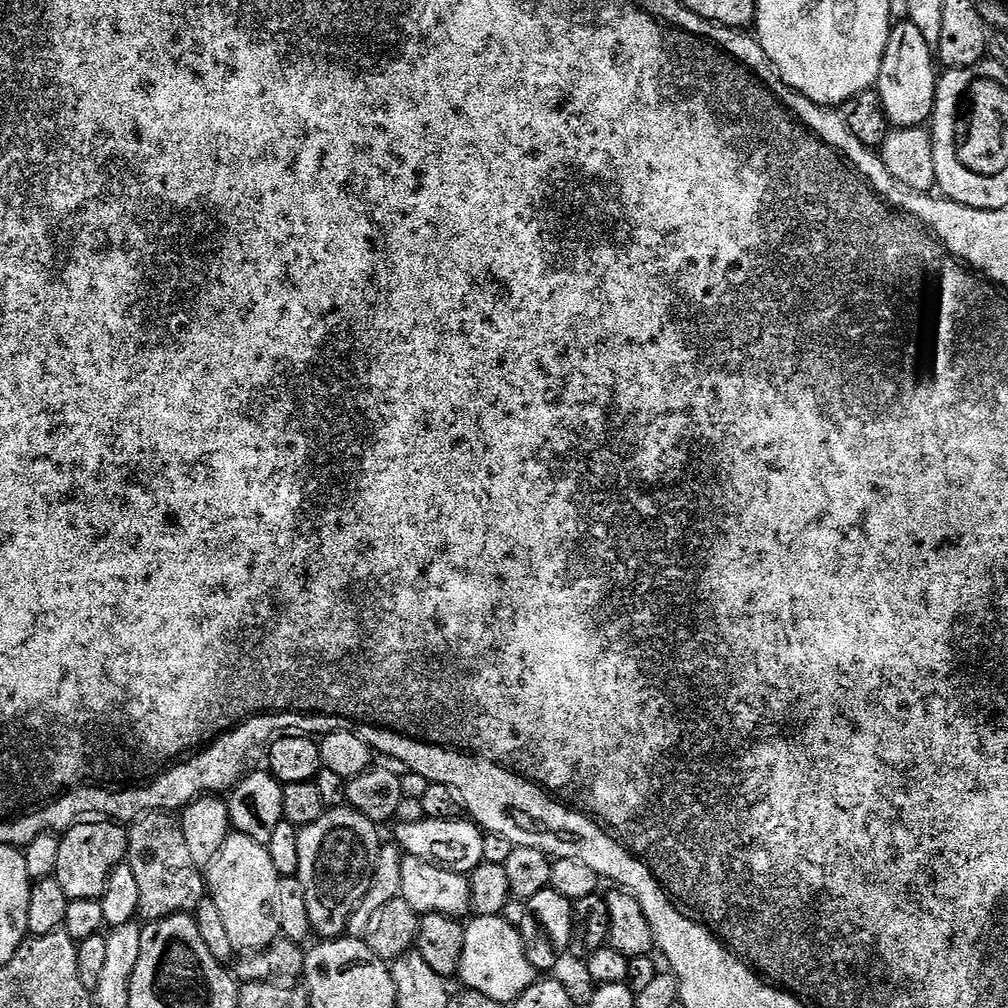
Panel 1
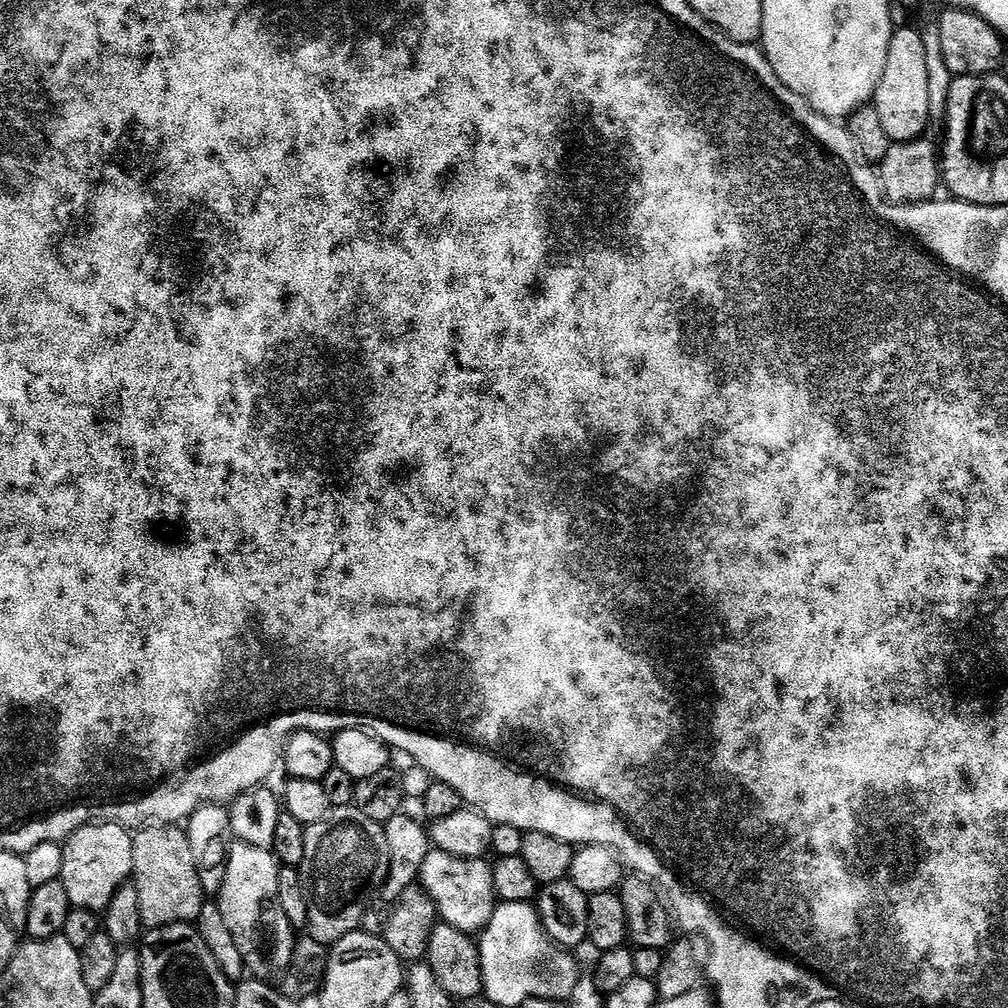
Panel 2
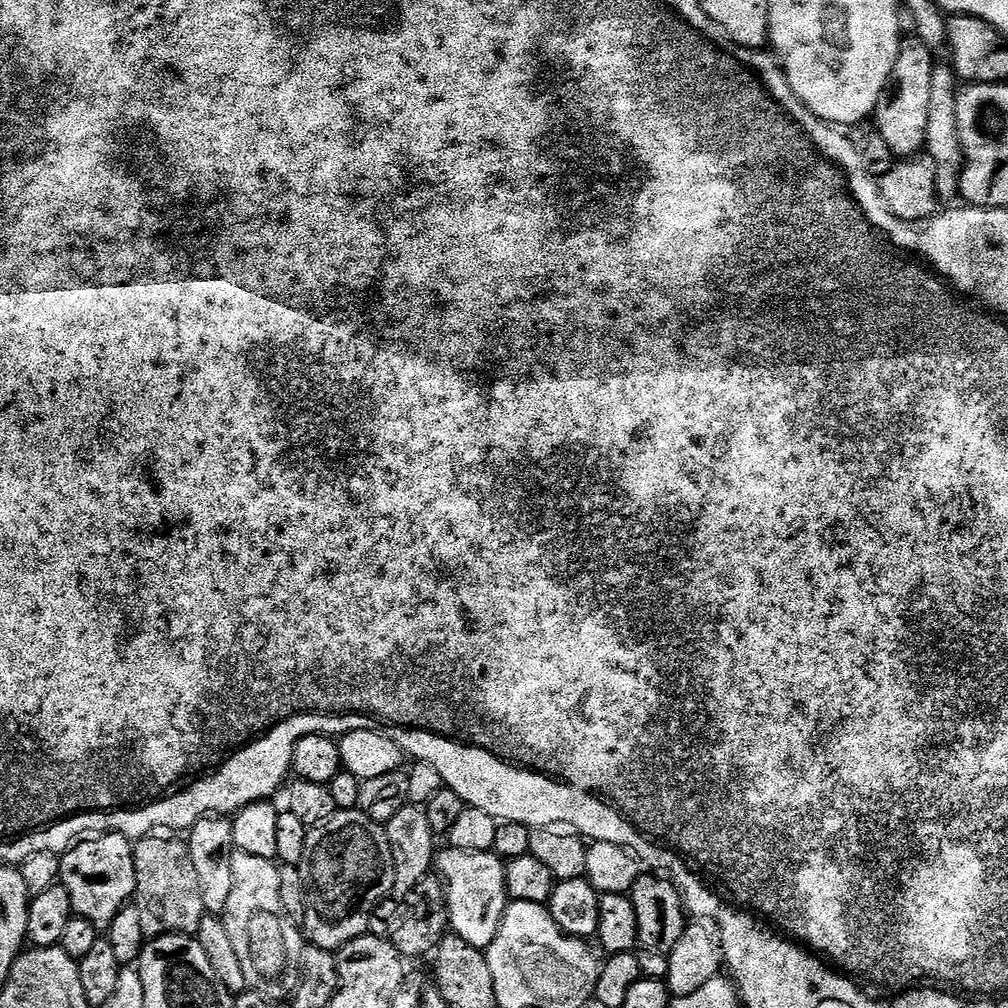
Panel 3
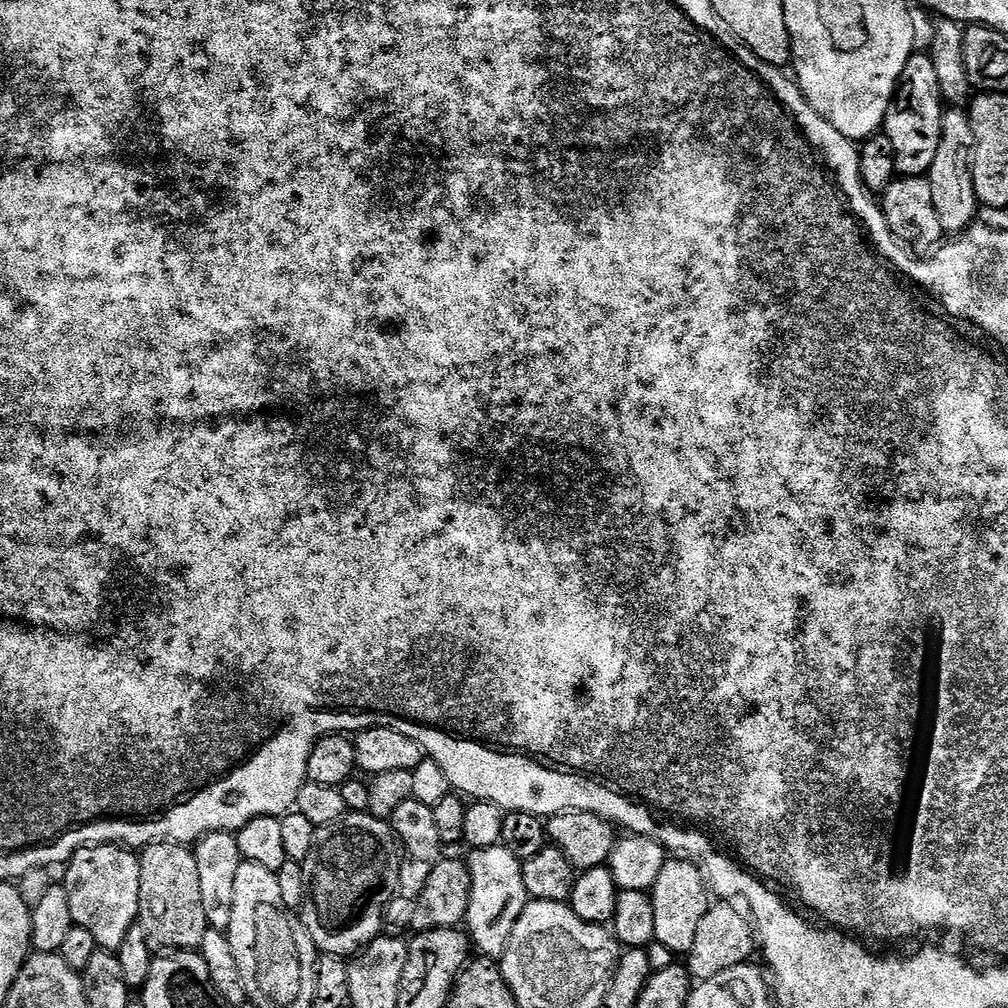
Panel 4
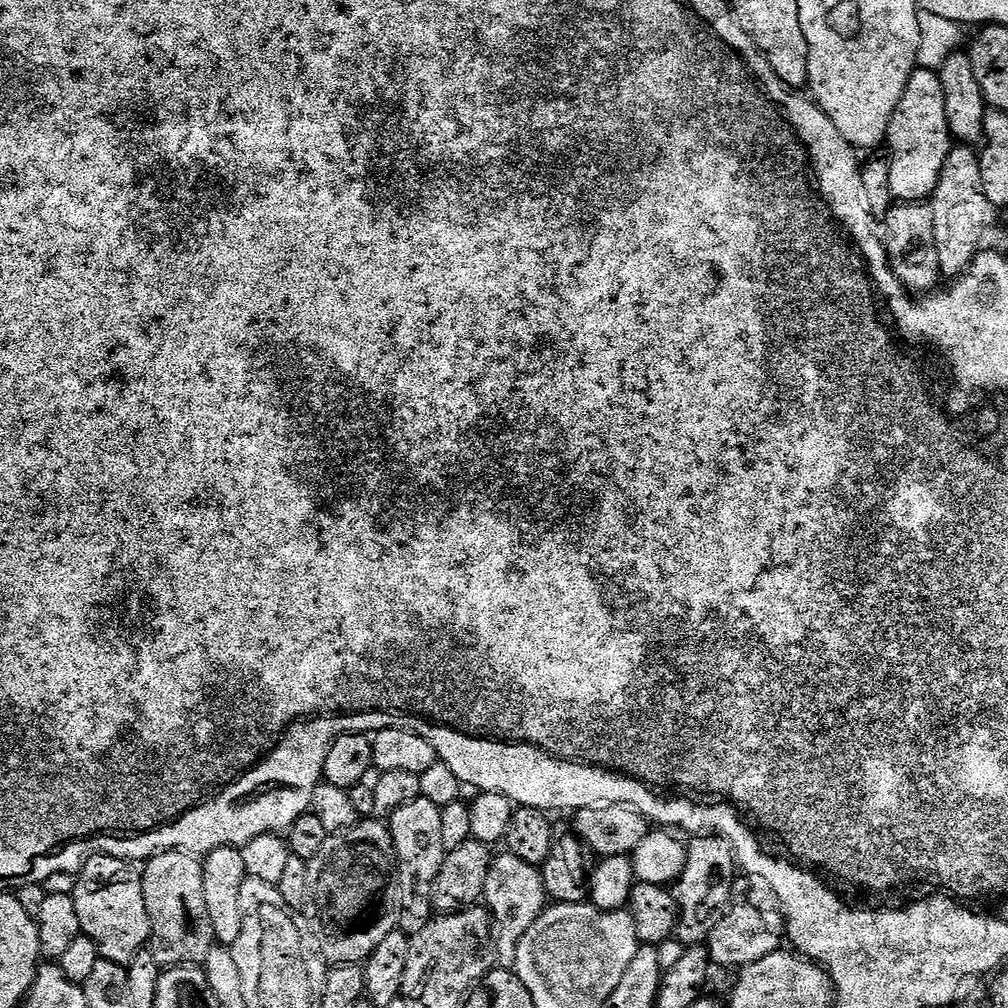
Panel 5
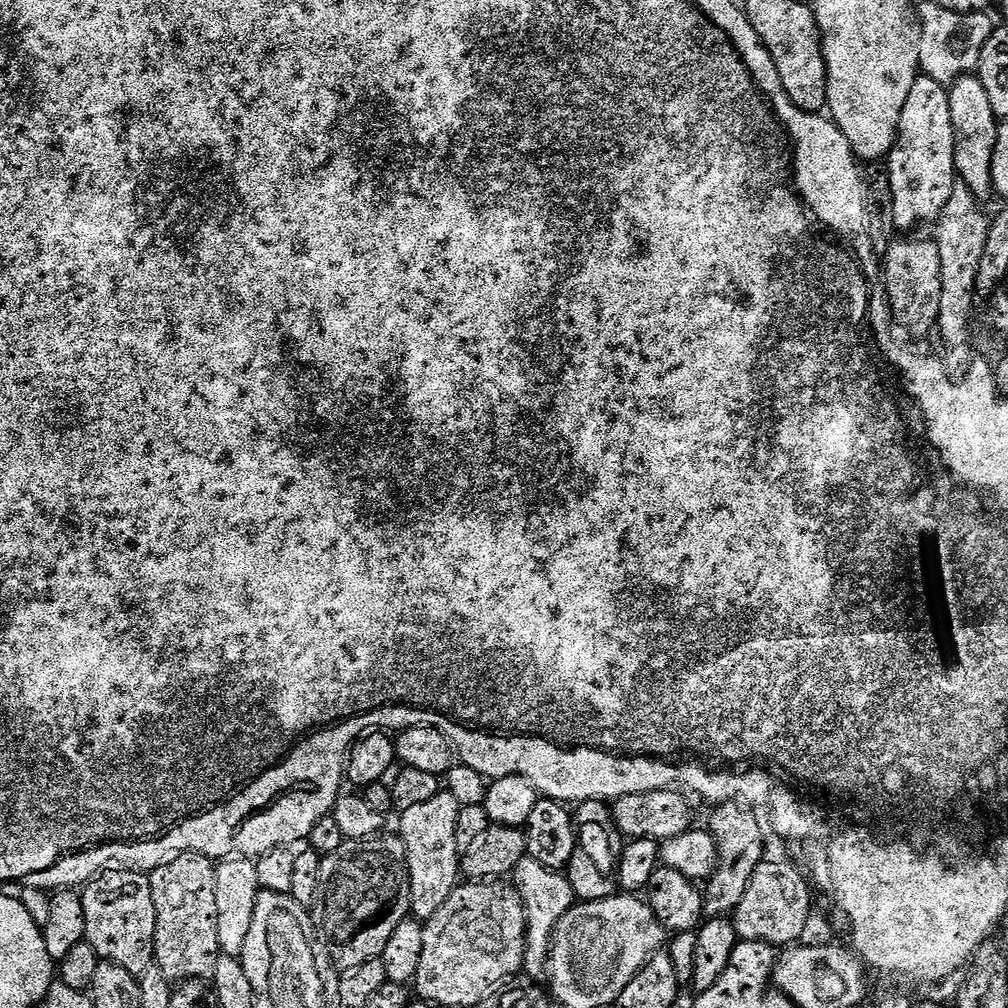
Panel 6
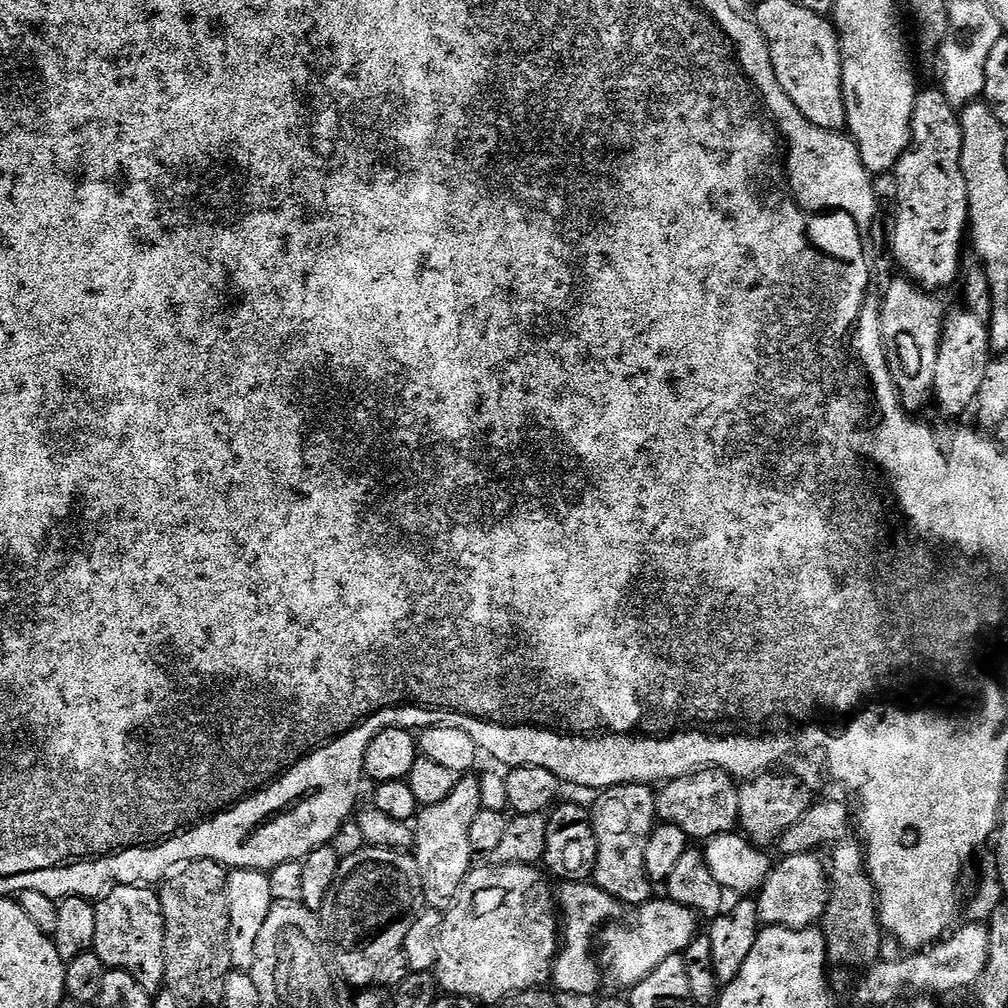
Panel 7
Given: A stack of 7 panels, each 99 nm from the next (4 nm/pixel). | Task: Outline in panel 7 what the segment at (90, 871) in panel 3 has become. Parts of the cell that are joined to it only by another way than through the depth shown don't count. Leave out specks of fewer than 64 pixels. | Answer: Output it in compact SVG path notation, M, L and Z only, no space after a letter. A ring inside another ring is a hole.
M118 884L109 887L95 901L94 942L92 951L102 958L105 969L117 972L128 972L147 992L156 994L165 985L164 966L164 915L157 889L139 884Z

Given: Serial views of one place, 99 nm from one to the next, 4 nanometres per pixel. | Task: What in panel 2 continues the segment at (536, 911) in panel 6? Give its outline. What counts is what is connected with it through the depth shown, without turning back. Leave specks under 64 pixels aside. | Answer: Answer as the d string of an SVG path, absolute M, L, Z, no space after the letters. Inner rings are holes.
M429 851L426 862L422 862L419 883L436 907L439 919L463 932L479 933L496 910L492 864L487 859L454 860L442 852Z

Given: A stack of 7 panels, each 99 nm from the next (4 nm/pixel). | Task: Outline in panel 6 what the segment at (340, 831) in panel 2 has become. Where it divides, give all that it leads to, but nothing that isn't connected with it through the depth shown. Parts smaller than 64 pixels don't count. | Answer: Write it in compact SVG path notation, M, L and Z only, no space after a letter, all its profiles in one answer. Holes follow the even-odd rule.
M381 834L370 840L345 840L334 854L322 859L320 875L320 893L314 905L314 932L324 943L328 956L343 970L355 970L371 960L383 957L386 942L394 935L394 930L409 919L410 874L408 873L408 855L399 835Z

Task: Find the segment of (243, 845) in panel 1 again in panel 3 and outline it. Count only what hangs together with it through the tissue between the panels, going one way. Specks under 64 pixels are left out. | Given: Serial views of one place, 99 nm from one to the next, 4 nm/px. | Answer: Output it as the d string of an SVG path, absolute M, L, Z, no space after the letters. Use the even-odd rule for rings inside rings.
M233 851L232 874L234 884L230 889L230 912L240 912L240 916L248 914L248 946L252 946L254 960L252 968L242 968L246 974L246 982L251 991L267 1000L287 1001L300 983L300 963L306 947L306 937L301 925L296 924L282 908L254 908L256 904L282 904L280 885L280 868L276 860L257 858L254 854Z

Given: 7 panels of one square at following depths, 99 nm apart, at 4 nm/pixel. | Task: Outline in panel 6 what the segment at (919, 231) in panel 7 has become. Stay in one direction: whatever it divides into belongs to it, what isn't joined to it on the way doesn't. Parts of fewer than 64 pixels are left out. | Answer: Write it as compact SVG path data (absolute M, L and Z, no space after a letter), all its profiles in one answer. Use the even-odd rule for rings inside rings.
M919 75L910 86L902 118L898 122L896 144L886 157L890 174L891 223L904 230L916 230L919 224L939 220L958 177L954 162L954 122L950 122L948 88L926 75Z

